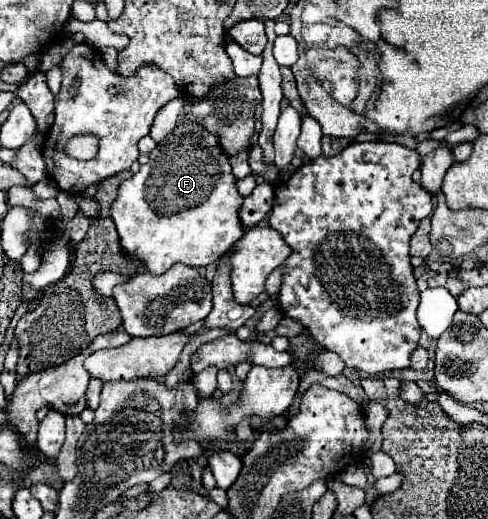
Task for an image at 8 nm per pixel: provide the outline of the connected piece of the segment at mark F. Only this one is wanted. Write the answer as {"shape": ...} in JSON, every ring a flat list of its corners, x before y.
{"shape":[[180,124,152,150,150,162,140,166,140,170,118,188,110,216,116,224,124,254,136,258,150,274,160,276,178,262,192,268,218,262,244,234,244,226,238,218,242,200,244,198,236,192,228,156,220,150,218,136,198,124]]}

